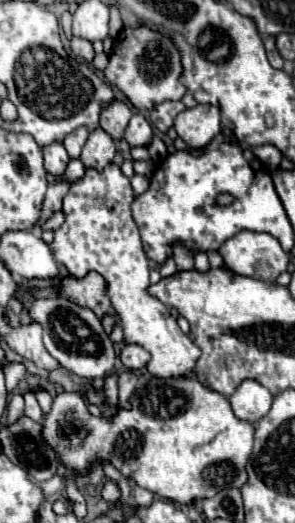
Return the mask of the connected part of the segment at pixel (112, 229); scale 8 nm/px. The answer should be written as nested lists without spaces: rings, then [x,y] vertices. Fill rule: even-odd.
[[[116,163],[106,165],[106,169],[102,169],[102,171],[86,169],[84,177],[74,181],[68,195],[64,197],[64,207],[62,207],[62,213],[66,215],[64,225],[54,231],[56,237],[50,243],[50,247],[54,249],[56,261],[62,263],[70,271],[70,275],[82,279],[82,277],[86,277],[86,273],[96,271],[106,279],[106,295],[120,319],[120,325],[124,329],[124,339],[126,339],[126,343],[136,343],[136,345],[144,347],[146,351],[150,351],[152,359],[148,363],[148,371],[152,375],[156,375],[156,377],[190,377],[190,375],[194,375],[194,363],[200,357],[200,349],[190,341],[188,335],[182,333],[176,319],[170,315],[168,307],[148,293],[150,263],[148,263],[148,257],[142,249],[140,233],[138,233],[138,227],[136,227],[132,213],[130,213],[132,201],[134,201],[134,191],[132,191],[130,179],[120,171],[120,167]],[[98,197],[104,199],[102,207],[96,205]]]

